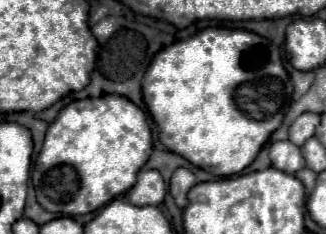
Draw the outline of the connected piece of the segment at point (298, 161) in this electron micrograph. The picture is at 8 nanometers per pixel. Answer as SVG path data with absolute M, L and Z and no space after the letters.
M275 141L269 147L269 157L273 161L273 167L285 173L297 173L305 167L305 159L301 155L301 149L293 145L291 141Z

